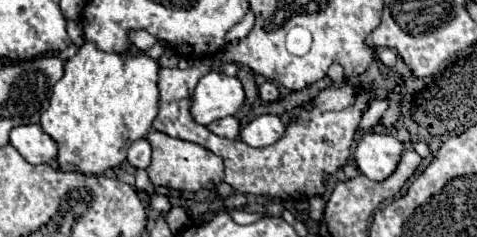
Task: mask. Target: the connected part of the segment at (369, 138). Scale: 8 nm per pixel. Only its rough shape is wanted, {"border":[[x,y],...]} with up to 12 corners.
{"border":[[363,134],[355,160],[381,182],[395,172],[405,146],[391,134]]}

